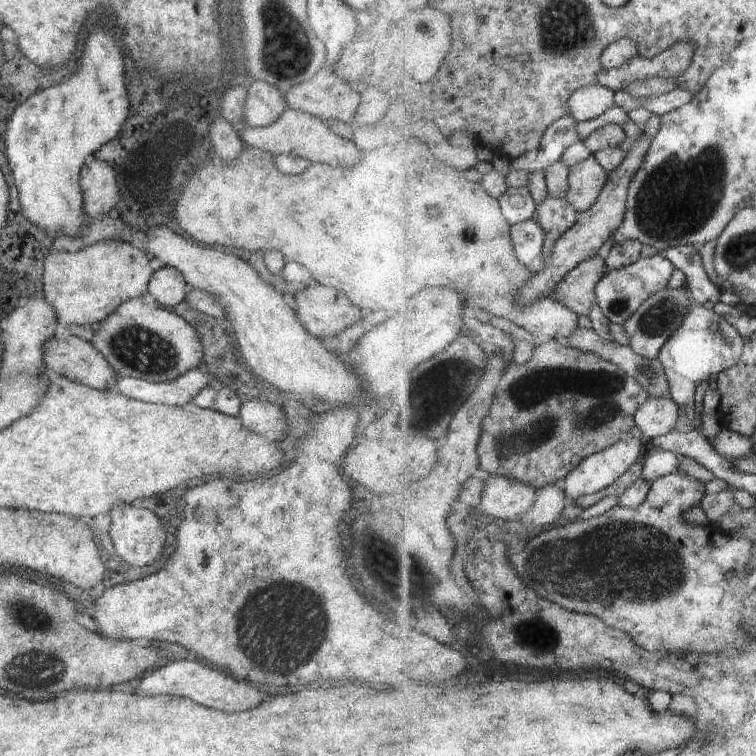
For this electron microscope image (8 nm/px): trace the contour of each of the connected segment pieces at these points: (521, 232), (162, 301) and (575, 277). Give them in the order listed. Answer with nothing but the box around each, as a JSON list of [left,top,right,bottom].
[[512,220,546,267],[148,265,189,310],[555,254,607,316]]

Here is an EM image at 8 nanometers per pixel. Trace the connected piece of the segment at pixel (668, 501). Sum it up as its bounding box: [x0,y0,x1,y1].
[646,471,706,516]

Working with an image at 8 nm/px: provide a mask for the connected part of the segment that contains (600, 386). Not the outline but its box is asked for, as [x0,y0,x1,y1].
[478,339,649,489]

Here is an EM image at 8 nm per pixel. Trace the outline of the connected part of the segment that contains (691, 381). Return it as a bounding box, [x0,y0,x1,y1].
[660,301,745,431]

